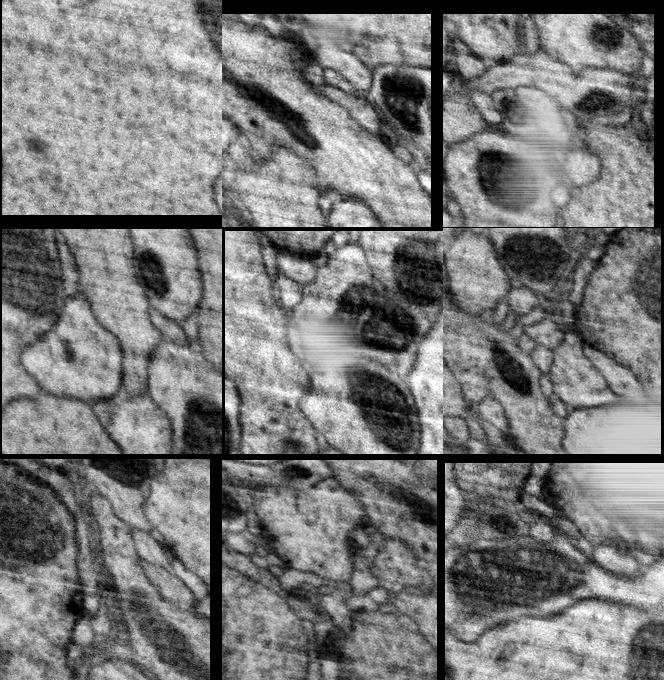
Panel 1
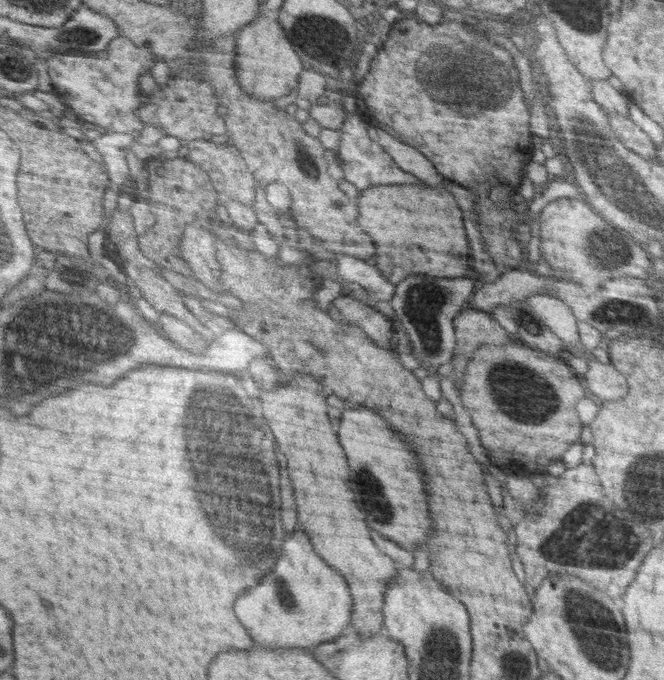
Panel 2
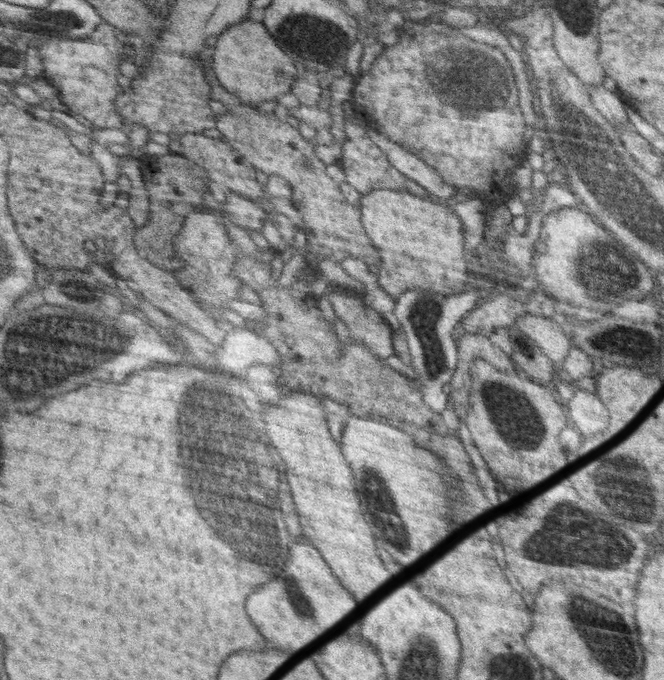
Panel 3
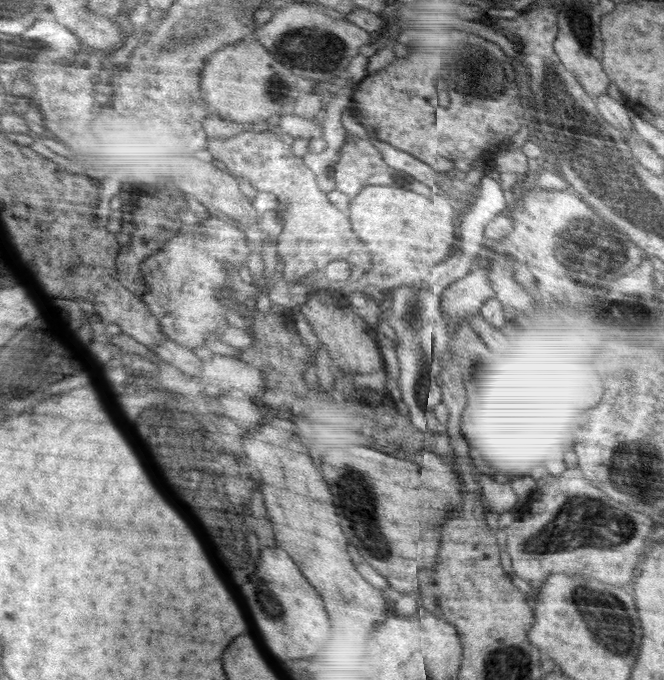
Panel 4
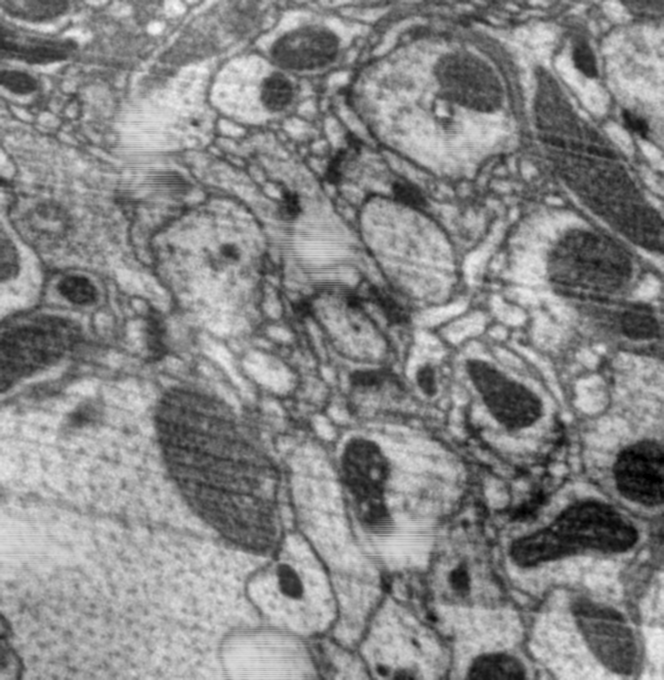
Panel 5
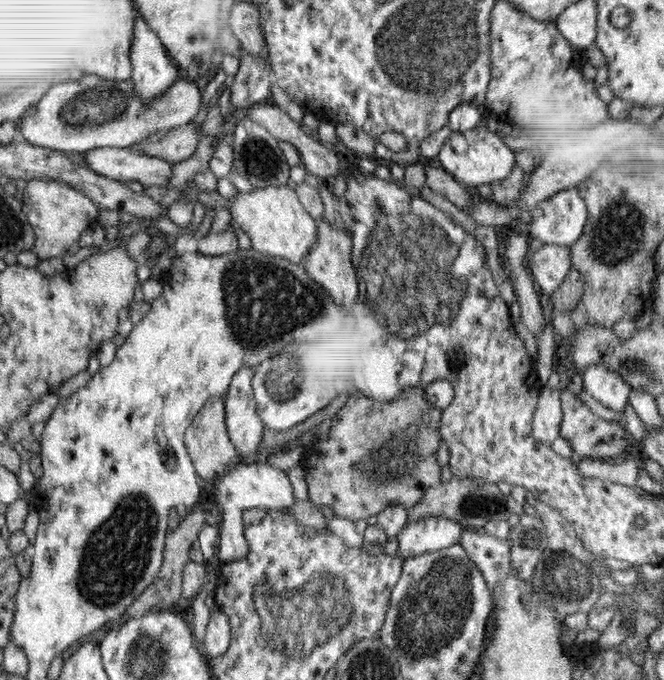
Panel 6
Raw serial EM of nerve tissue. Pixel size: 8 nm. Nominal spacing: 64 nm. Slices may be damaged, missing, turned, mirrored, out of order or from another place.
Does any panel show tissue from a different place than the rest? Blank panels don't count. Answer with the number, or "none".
6

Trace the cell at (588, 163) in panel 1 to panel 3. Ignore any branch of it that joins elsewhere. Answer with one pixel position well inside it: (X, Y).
(589, 415)

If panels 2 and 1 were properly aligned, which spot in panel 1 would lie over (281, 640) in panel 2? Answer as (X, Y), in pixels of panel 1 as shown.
(67, 395)

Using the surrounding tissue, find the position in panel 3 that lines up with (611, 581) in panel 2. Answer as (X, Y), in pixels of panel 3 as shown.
(613, 582)

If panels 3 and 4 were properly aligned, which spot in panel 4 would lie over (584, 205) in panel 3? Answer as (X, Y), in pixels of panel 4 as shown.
(576, 191)

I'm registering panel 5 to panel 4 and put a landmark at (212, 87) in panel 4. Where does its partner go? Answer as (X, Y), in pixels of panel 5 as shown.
(220, 90)

